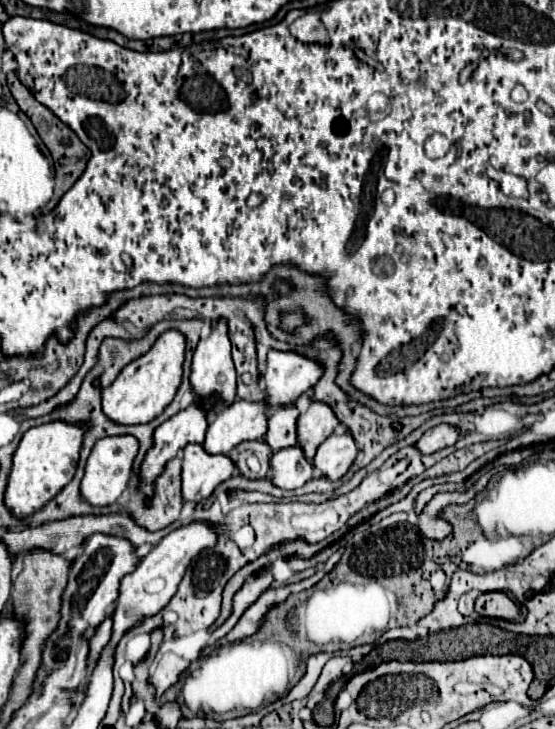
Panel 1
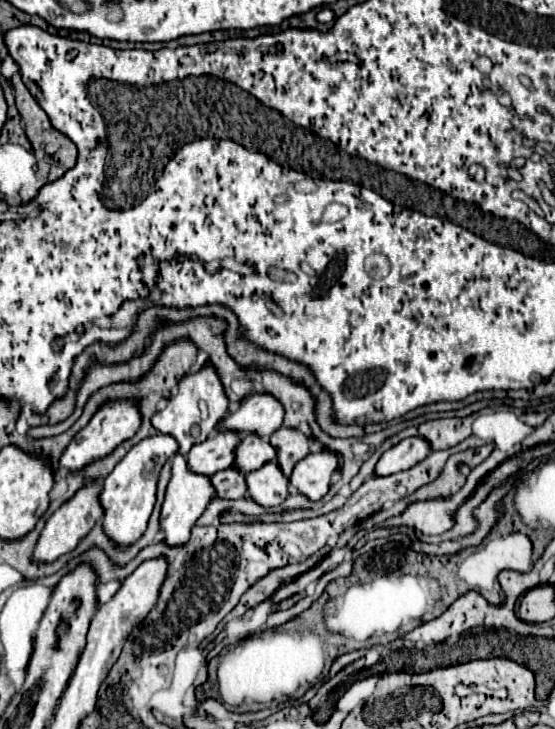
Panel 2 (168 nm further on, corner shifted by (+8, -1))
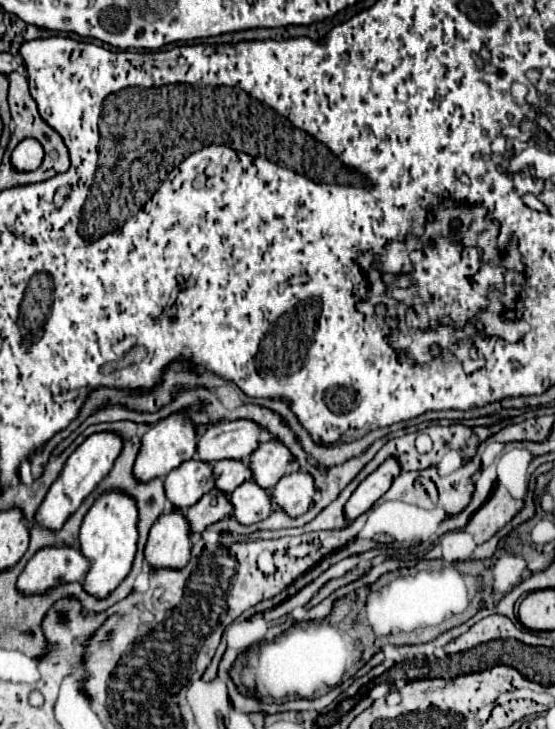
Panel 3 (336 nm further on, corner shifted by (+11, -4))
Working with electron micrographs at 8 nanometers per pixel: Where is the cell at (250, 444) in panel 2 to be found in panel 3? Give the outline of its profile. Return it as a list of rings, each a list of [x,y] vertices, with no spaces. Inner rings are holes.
[[[216,461],[212,465],[214,471],[214,487],[224,495],[230,495],[238,485],[252,479],[252,471],[244,461]]]

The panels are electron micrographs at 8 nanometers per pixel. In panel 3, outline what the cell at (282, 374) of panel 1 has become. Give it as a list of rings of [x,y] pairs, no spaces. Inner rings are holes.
[[[224,421],[206,429],[206,433],[198,439],[196,451],[204,463],[214,463],[220,459],[242,461],[248,459],[258,447],[260,433],[262,427],[252,421]]]

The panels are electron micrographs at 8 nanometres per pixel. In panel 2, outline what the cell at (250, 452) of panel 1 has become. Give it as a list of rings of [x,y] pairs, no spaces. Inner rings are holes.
[[[231,466],[223,472],[217,472],[211,476],[211,484],[215,486],[215,492],[219,498],[243,498],[247,496],[247,482],[245,472],[239,472],[239,468]]]

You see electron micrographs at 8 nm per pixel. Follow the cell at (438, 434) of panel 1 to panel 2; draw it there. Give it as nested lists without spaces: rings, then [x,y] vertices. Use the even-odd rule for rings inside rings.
[[[419,436],[401,440],[397,446],[387,450],[379,458],[379,462],[375,466],[375,474],[387,476],[387,474],[395,474],[401,470],[409,470],[411,466],[425,460],[429,452],[431,452],[431,444],[427,444],[427,440],[423,440]]]

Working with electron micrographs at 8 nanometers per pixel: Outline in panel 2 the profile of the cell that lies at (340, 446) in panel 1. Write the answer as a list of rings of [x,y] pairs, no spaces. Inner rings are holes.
[[[321,450],[315,454],[307,454],[293,468],[289,482],[307,498],[321,500],[329,492],[331,476],[339,468],[339,462],[341,462],[341,454],[337,452]]]

